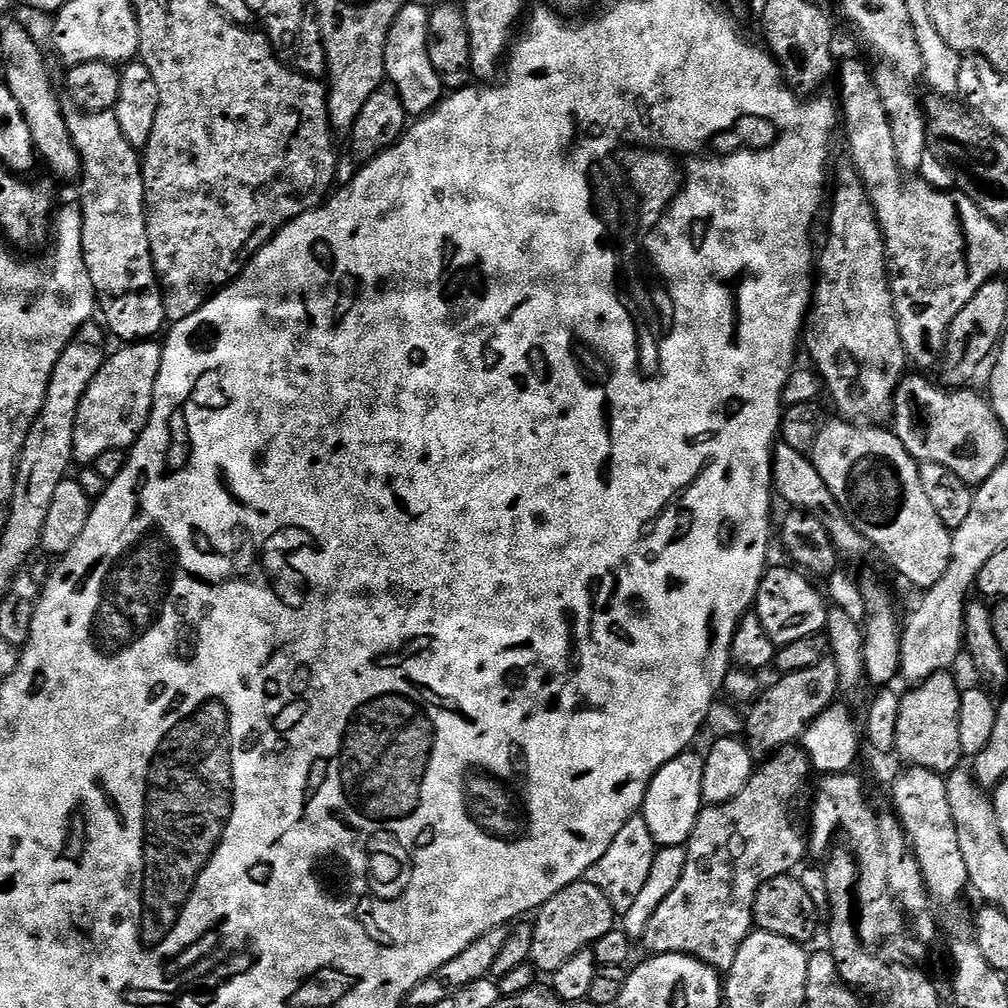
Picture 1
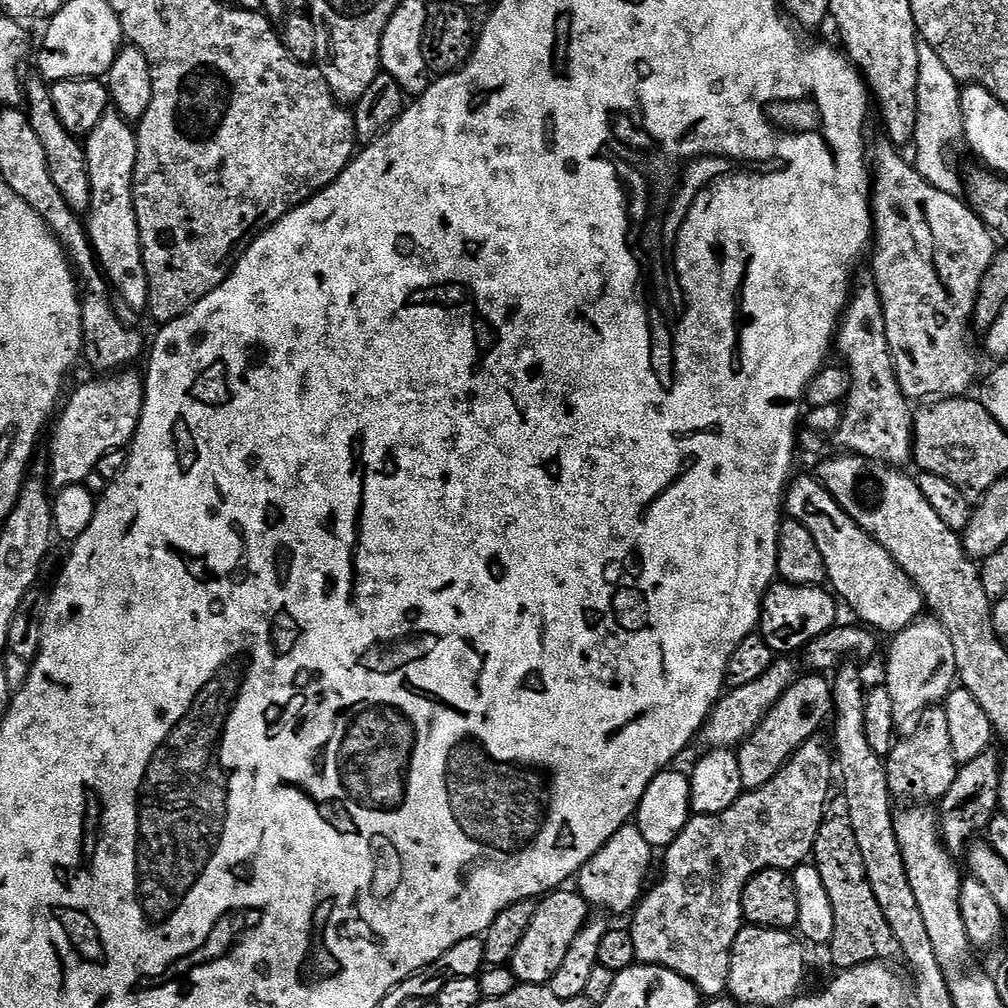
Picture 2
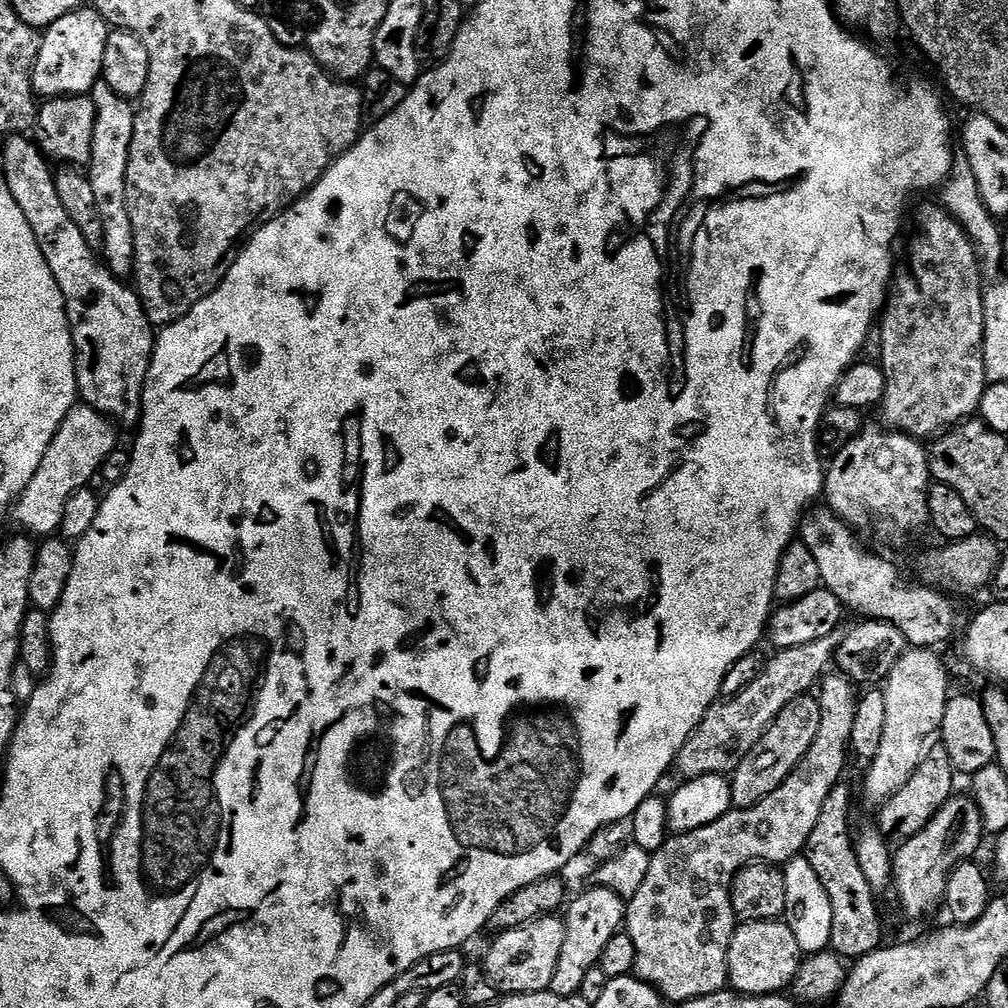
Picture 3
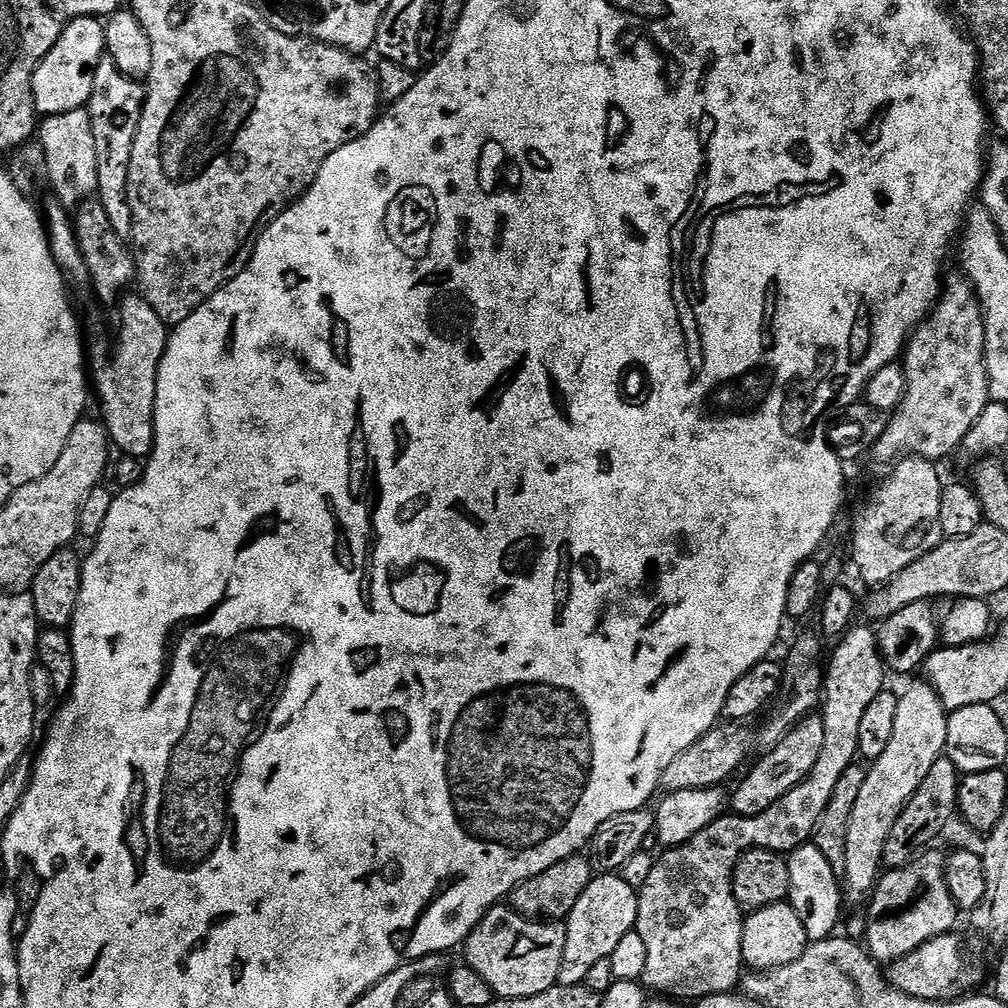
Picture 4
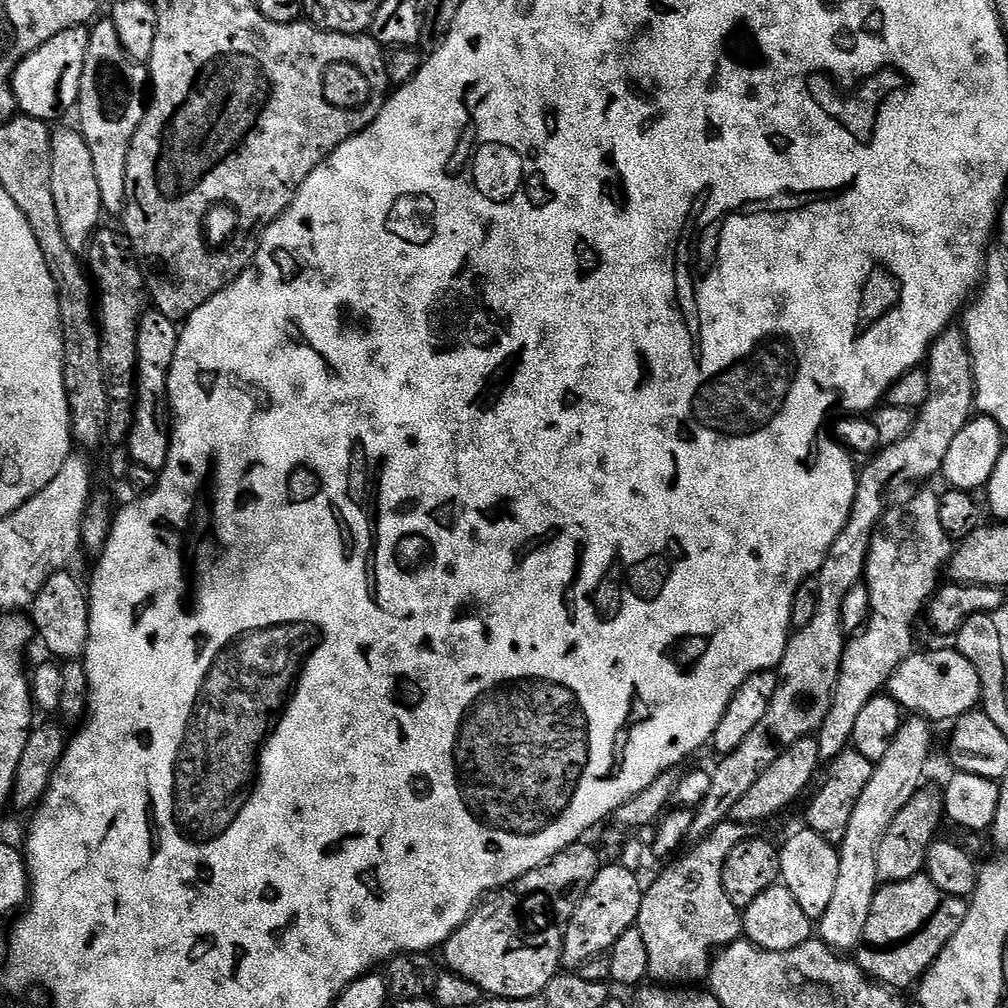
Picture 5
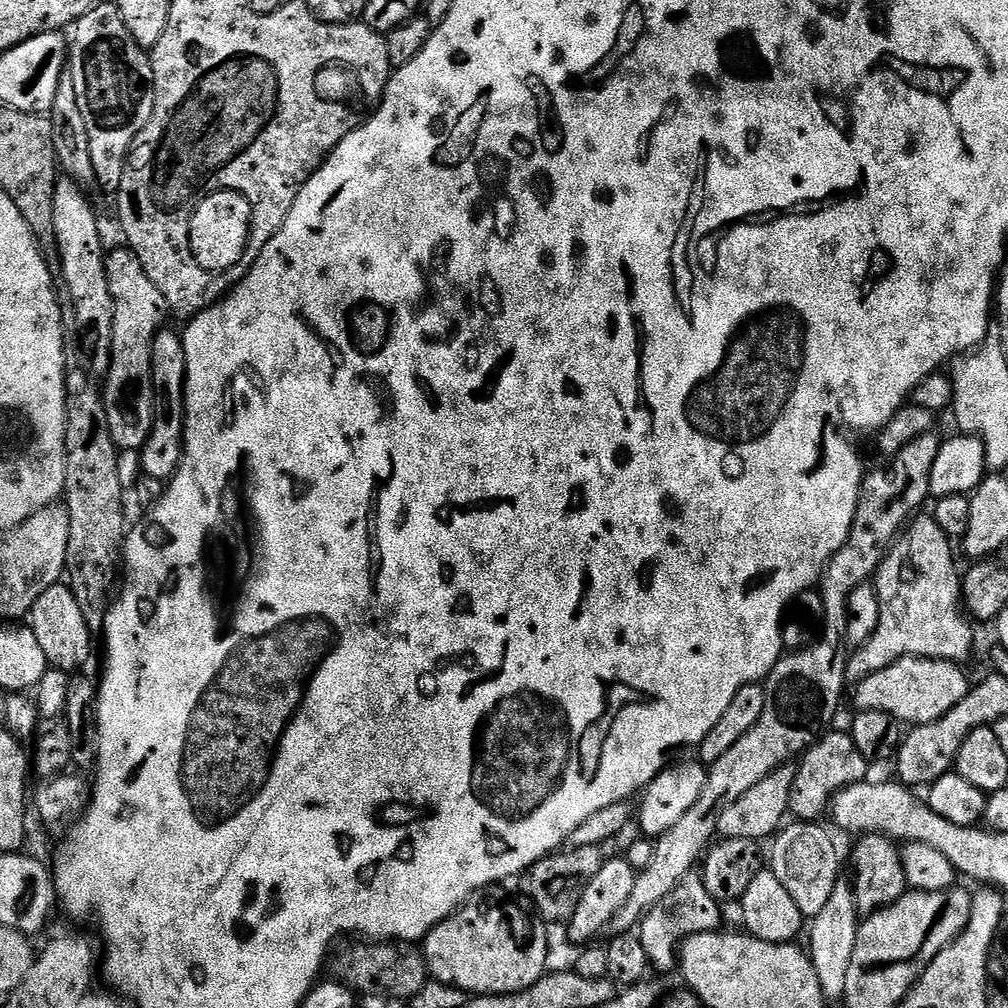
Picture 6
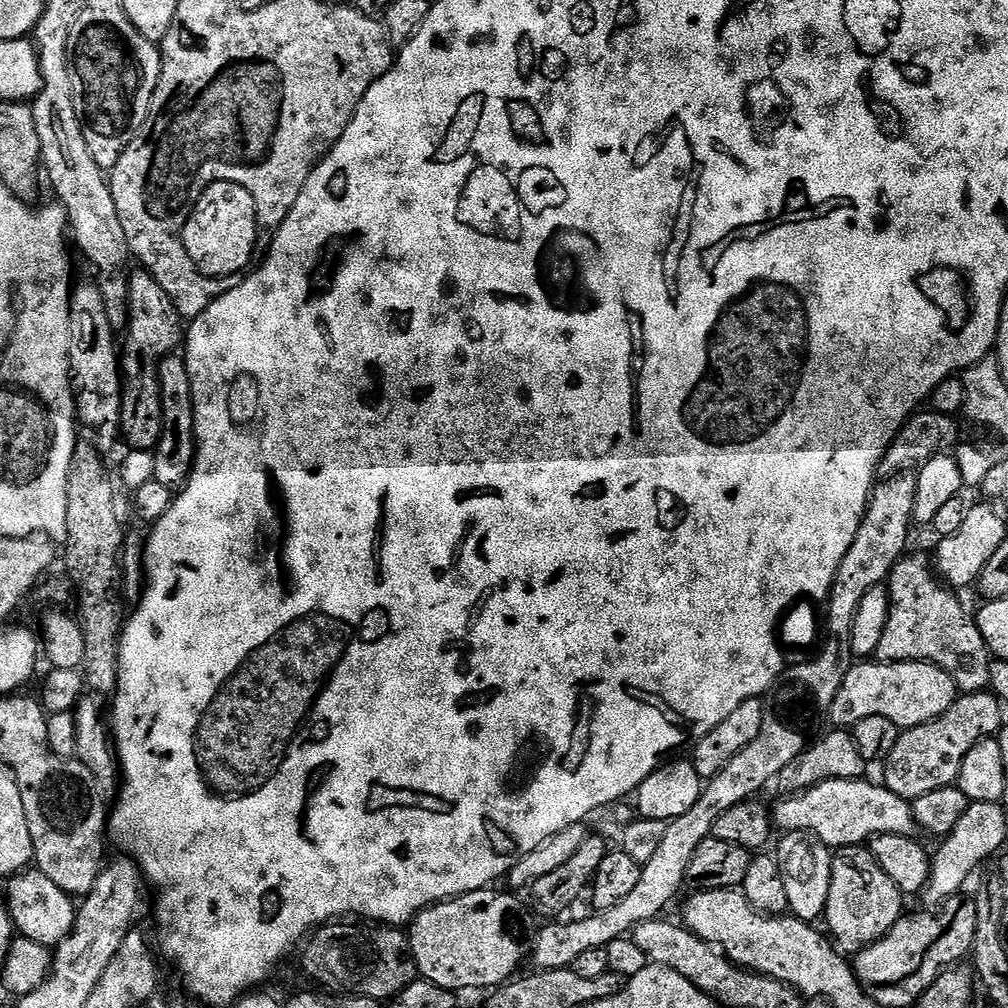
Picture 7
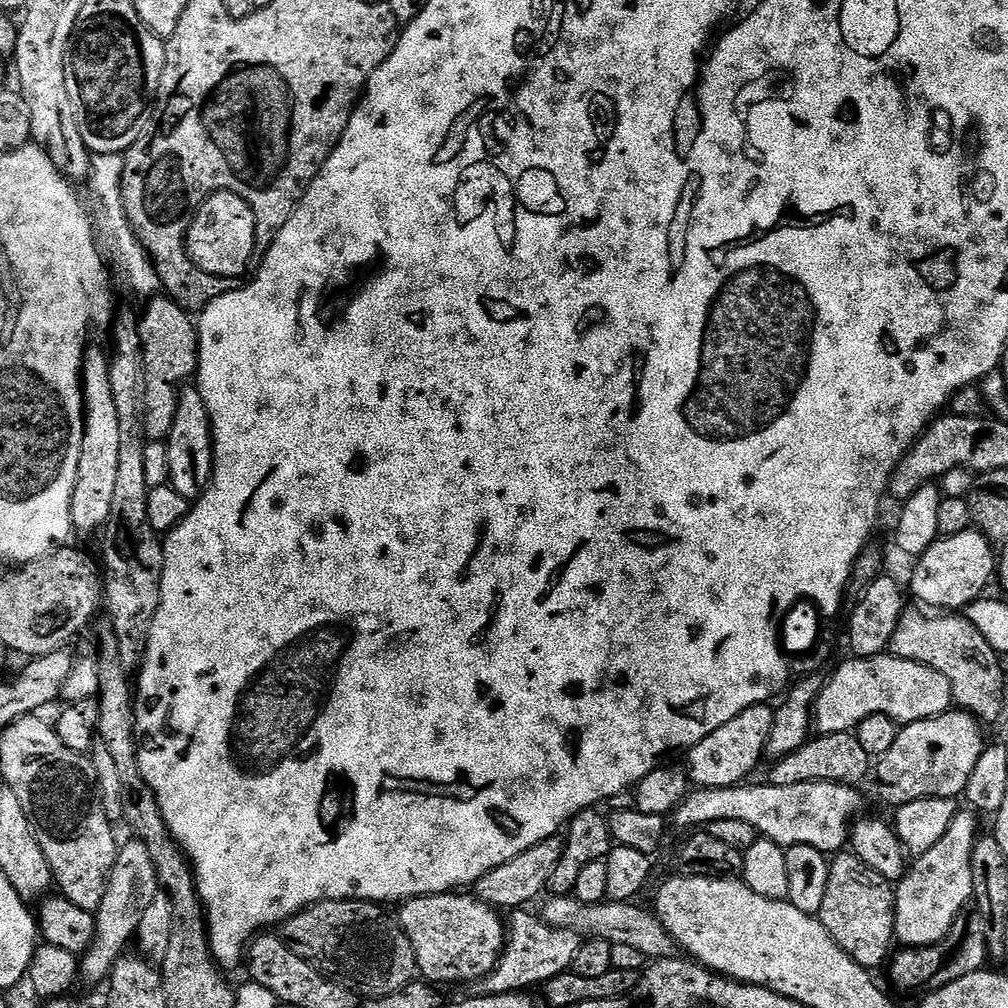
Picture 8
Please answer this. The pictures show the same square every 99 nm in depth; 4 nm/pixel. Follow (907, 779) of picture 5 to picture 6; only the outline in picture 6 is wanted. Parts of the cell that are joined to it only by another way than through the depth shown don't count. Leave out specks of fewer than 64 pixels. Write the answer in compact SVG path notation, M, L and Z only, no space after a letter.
M848 882L836 883L834 894L830 894L830 902L826 902L826 906L822 906L822 910L811 917L810 927L806 932L809 944L807 947L810 949L814 970L818 974L818 982L829 1002L840 1002L844 999L846 969L849 968L850 958L854 954L854 942L858 942L861 919L862 914L856 908L852 885Z

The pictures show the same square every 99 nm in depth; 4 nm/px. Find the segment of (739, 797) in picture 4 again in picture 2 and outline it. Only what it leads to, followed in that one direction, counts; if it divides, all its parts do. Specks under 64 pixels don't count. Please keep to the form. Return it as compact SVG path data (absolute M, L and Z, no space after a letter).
M806 674L801 675L799 679L795 681L792 687L790 687L787 692L785 692L781 698L779 698L778 702L774 707L770 710L768 716L764 721L758 726L756 730L754 730L751 737L744 741L738 748L738 755L741 762L741 772L742 772L742 786L744 790L751 790L753 788L761 788L762 786L766 786L766 782L770 782L770 778L774 778L779 774L781 770L784 769L784 763L791 757L795 756L796 751L808 740L813 739L817 735L816 731L819 730L820 727L823 726L824 723L829 723L830 717L833 715L834 709L832 706L832 685L830 683L829 677L824 674Z

